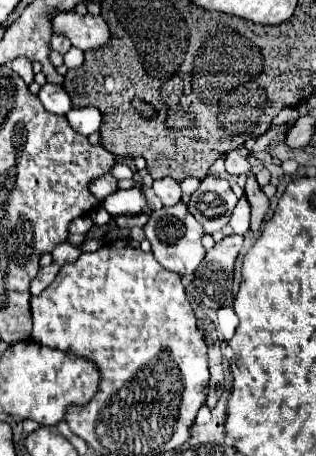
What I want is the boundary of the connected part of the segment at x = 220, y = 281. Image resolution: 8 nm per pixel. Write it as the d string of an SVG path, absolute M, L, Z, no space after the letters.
M229 234L217 242L201 260L195 272L195 286L205 306L221 308L233 302L233 264L241 246L243 236Z

